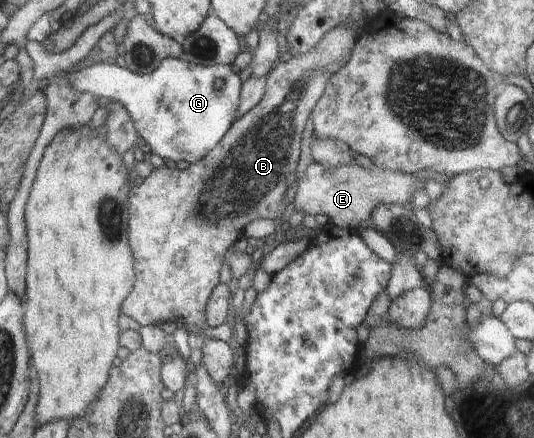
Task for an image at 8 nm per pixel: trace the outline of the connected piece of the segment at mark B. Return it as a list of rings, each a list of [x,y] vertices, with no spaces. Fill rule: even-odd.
[[[361,17],[351,24],[340,24],[325,33],[312,51],[299,53],[287,62],[279,59],[267,74],[264,97],[249,112],[234,120],[233,127],[213,151],[184,170],[171,170],[165,164],[154,168],[140,186],[131,189],[131,248],[135,248],[135,272],[139,272],[139,276],[137,284],[133,284],[135,292],[131,292],[123,303],[125,316],[133,318],[141,327],[162,326],[166,322],[206,325],[207,302],[214,288],[223,282],[223,261],[229,248],[247,236],[247,228],[251,228],[255,220],[269,218],[278,223],[283,214],[283,194],[295,180],[303,128],[309,112],[317,106],[331,77],[346,67],[355,43],[363,33],[365,21]],[[298,82],[303,82],[303,90],[291,104],[291,91]]]

